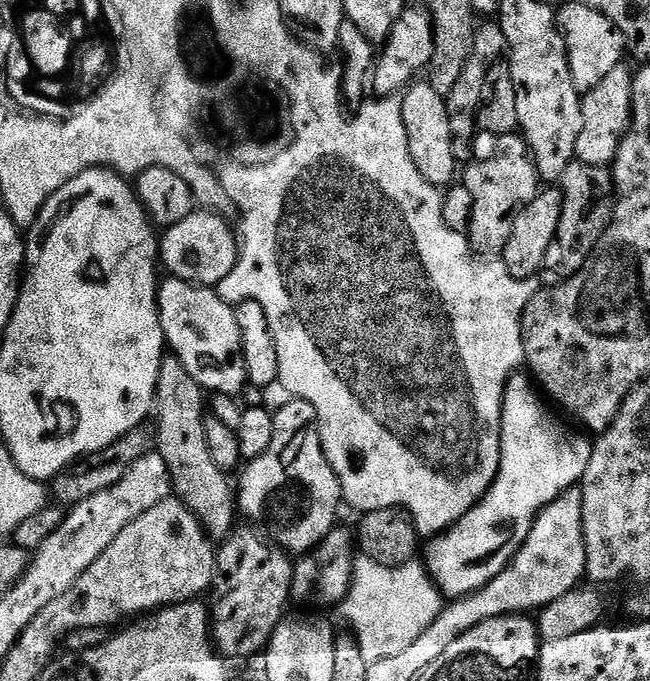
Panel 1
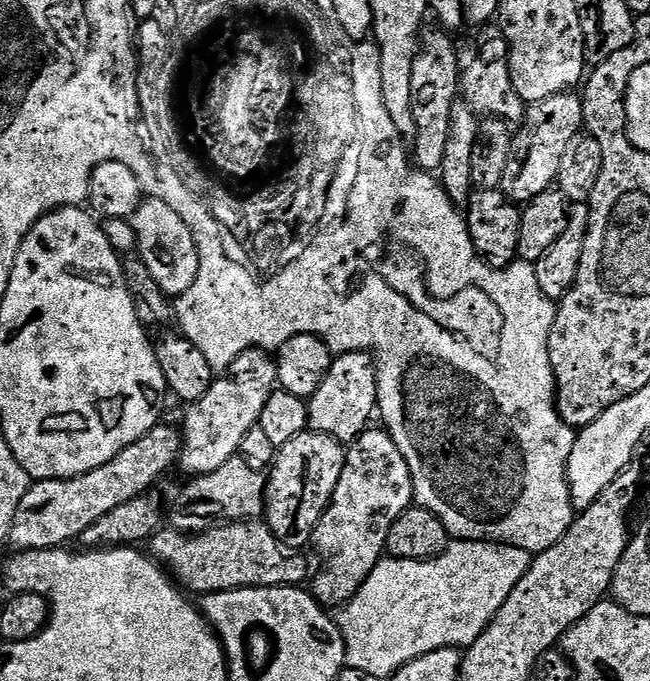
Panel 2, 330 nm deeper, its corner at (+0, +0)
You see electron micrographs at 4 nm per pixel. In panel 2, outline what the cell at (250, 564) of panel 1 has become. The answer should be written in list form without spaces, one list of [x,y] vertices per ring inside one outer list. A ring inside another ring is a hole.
[[[305,430],[275,453],[266,476],[264,515],[274,538],[288,550],[300,550],[312,539],[314,530],[332,501],[338,478],[342,478],[346,448],[341,441],[320,432]]]

